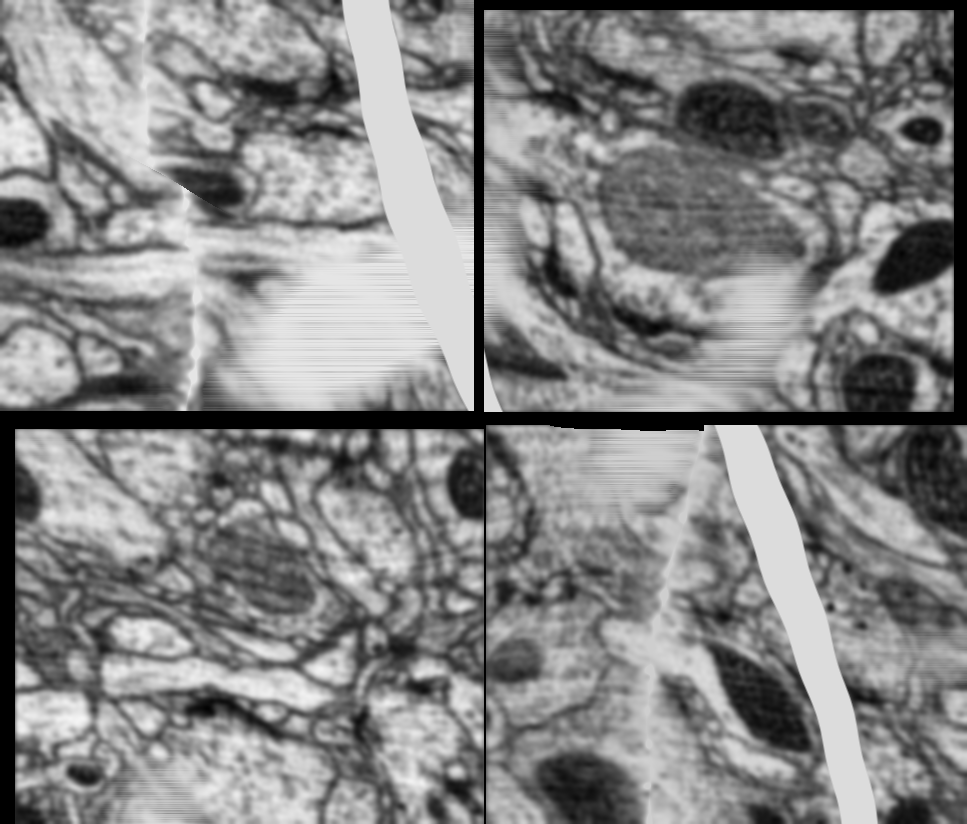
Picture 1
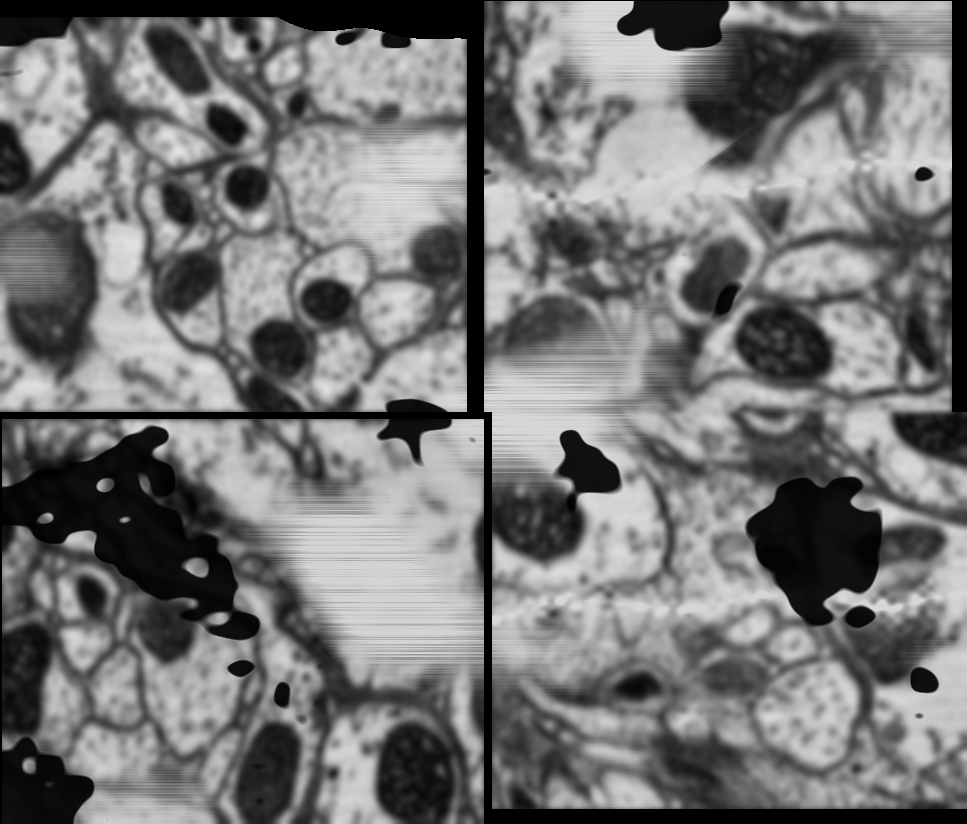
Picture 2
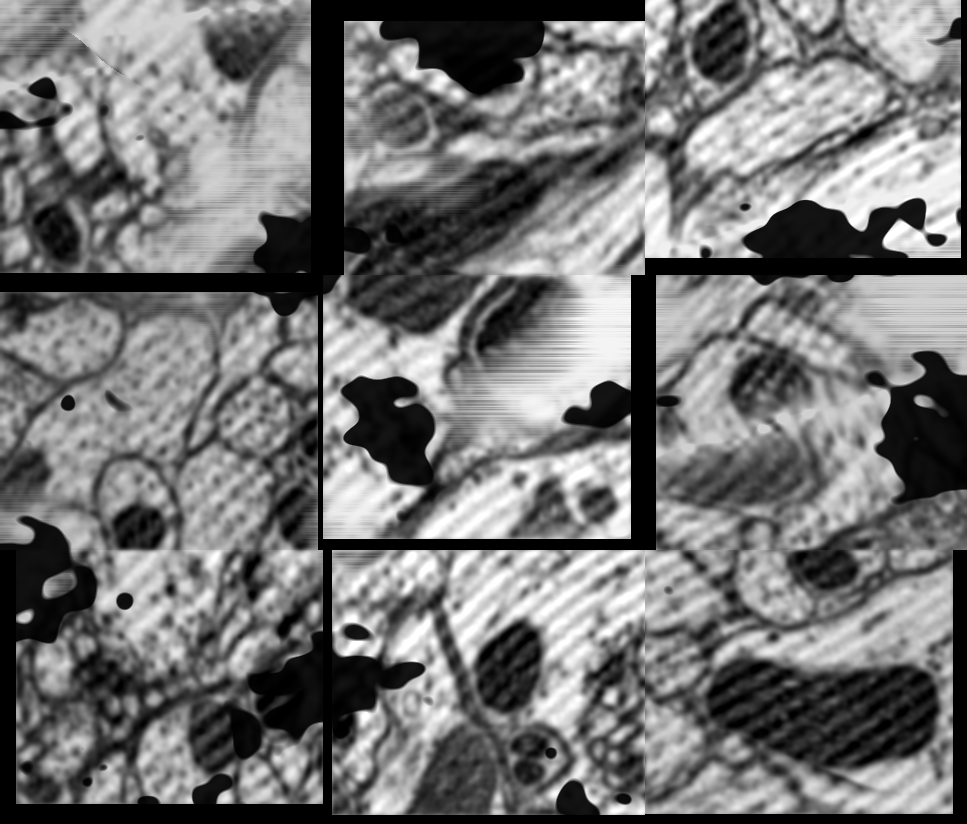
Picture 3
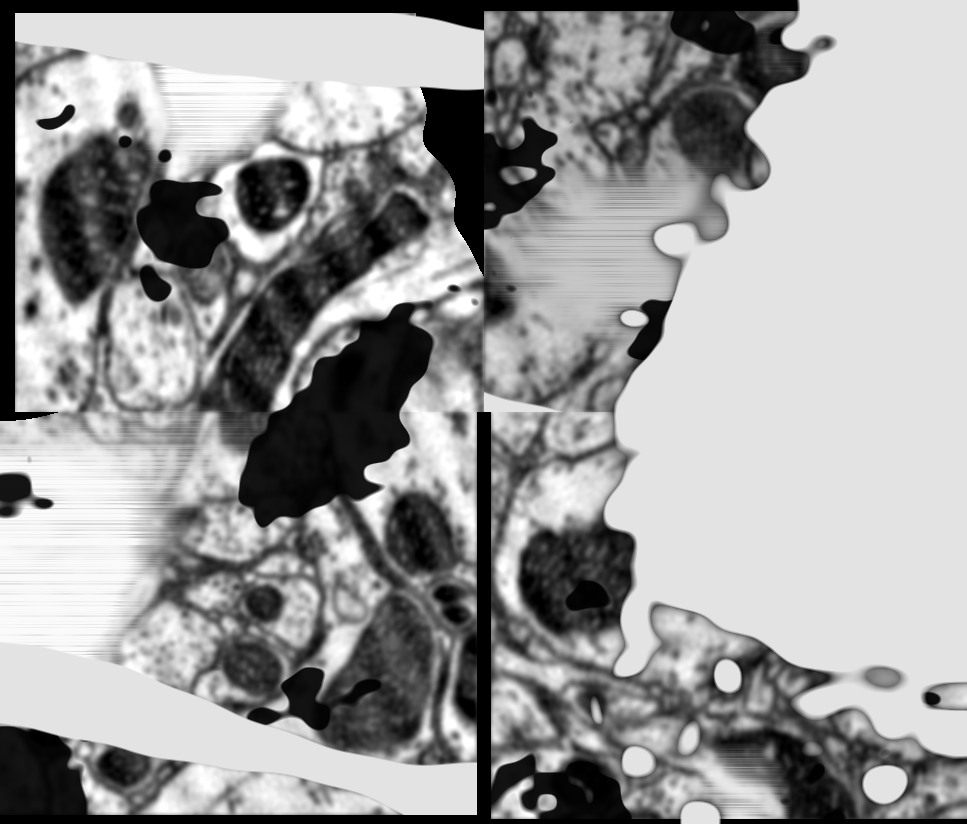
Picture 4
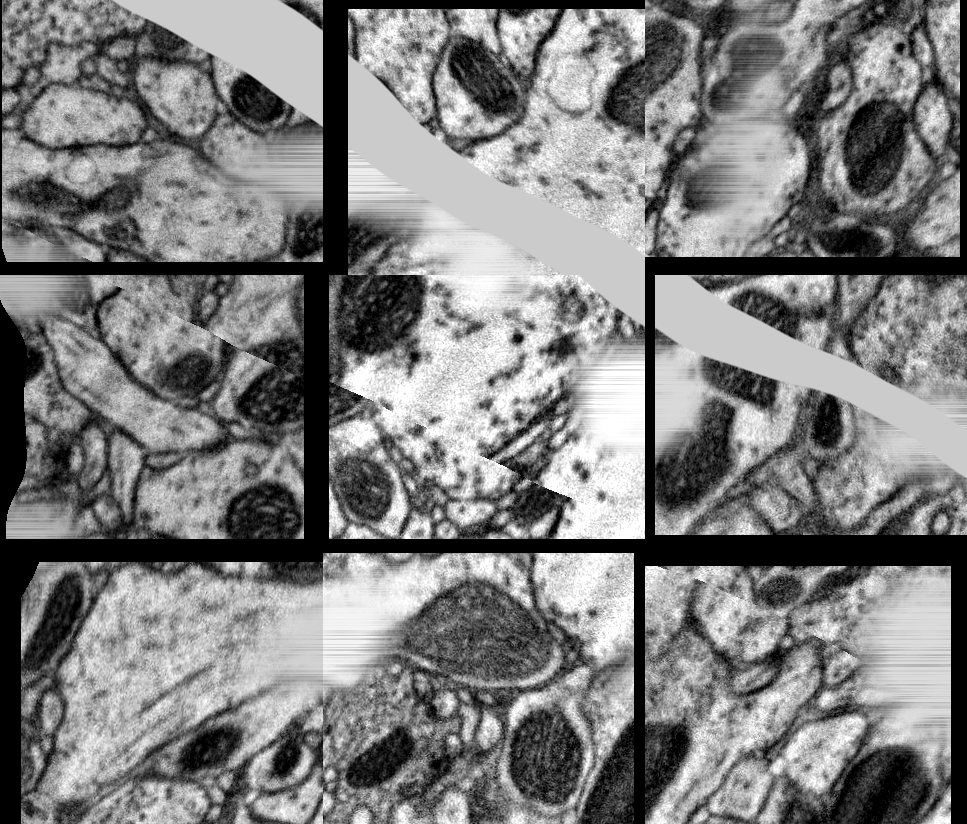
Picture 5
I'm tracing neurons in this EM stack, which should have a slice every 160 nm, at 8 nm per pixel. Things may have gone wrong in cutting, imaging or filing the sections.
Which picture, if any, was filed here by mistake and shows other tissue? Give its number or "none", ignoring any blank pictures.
1

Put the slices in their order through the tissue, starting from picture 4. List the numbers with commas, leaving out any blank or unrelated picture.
4, 3, 2, 5

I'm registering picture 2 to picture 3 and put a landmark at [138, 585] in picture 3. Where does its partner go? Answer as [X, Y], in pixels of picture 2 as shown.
[255, 489]

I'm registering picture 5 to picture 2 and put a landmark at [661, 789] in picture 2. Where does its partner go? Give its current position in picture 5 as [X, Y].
[860, 723]

